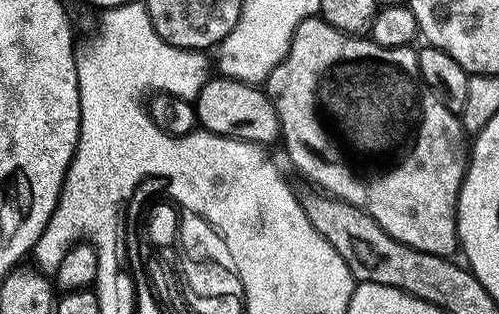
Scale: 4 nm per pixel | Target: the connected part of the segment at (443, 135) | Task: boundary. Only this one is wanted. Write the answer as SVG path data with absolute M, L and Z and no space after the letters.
M322 16L310 17L305 23L301 23L301 27L297 27L289 55L273 71L273 75L265 83L265 89L275 104L282 129L281 141L283 145L287 144L287 157L295 164L297 172L304 172L309 180L320 185L316 185L320 190L337 200L364 209L393 239L429 255L448 259L456 256L454 253L459 249L459 195L463 189L463 180L467 178L469 137L464 132L462 120L449 111L443 97L431 89L422 77L419 54L414 48L381 47L370 39L351 37L337 31L329 23L325 23Z

